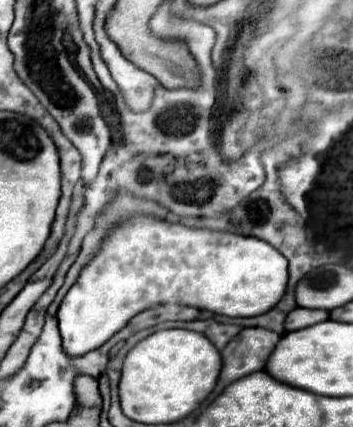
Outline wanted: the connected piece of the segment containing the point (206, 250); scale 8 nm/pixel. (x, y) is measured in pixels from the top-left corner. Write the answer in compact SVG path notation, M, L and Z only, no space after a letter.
M134 216L104 238L100 252L86 268L82 268L76 284L64 296L58 308L62 348L70 358L84 356L108 342L108 338L122 330L138 312L166 302L194 306L230 318L260 316L272 310L284 298L286 284L288 260L268 242L238 234L234 236L226 232L186 228L182 224L168 224L150 216Z

